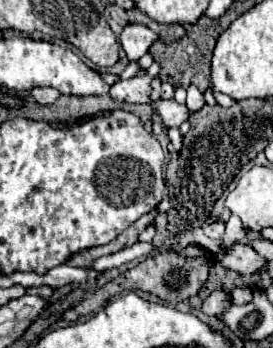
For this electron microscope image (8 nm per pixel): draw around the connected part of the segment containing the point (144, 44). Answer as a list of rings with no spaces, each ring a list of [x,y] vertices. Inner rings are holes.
[[[138,23],[126,25],[120,35],[120,43],[130,61],[138,61],[144,53],[148,53],[150,45],[156,39],[158,39],[158,35],[152,29],[148,29],[146,25],[138,25]]]

